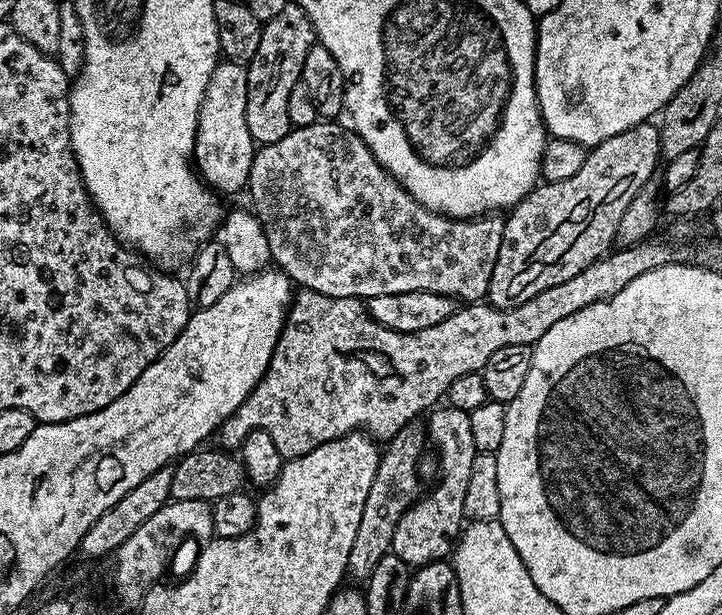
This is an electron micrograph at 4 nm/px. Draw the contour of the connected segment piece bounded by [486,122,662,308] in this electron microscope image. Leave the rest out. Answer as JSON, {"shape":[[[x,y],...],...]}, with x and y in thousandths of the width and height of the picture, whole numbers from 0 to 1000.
{"shape":[[[907,200],[881,202],[850,224],[839,224],[816,246],[806,276],[795,289],[778,296],[753,296],[737,307],[713,338],[702,346],[695,380],[695,407],[690,407],[690,426],[684,426],[684,446],[679,446],[679,465],[673,483],[675,493],[686,501],[711,501],[723,498],[734,485],[795,452],[801,439],[812,439],[817,426],[832,421],[849,402],[855,389],[856,361],[861,348],[878,328],[878,322],[904,291],[909,265],[917,260],[914,239],[914,210]]]}

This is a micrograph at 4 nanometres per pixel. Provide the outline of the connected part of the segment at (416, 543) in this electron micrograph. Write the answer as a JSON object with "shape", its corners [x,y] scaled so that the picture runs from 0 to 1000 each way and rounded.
{"shape":[[[609,660],[593,680],[590,709],[597,727],[600,722],[609,740],[609,782],[594,807],[593,802],[583,805],[571,826],[562,829],[557,849],[551,849],[551,862],[546,862],[542,896],[542,902],[557,907],[557,914],[568,920],[600,917],[604,911],[619,912],[625,906],[645,846],[645,790],[651,785],[651,758],[657,758],[661,737],[647,670]]]}

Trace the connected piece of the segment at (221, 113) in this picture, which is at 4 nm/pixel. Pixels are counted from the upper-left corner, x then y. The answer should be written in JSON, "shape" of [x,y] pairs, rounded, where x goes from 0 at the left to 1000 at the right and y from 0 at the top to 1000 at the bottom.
{"shape":[[[325,98],[301,102],[285,143],[271,207],[269,272],[284,299],[301,314],[342,307],[346,270],[355,254],[356,236],[341,202],[343,166],[343,114]]]}

